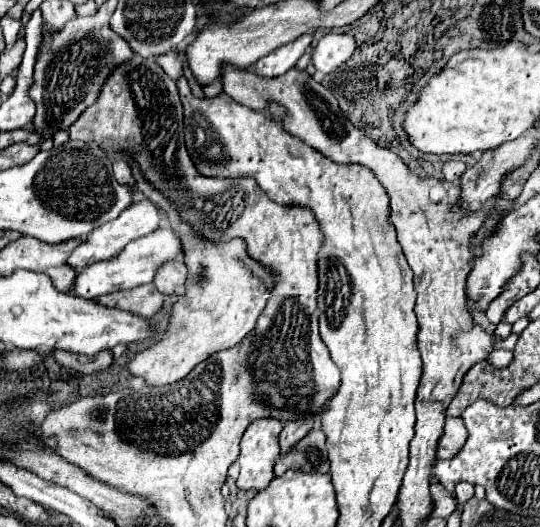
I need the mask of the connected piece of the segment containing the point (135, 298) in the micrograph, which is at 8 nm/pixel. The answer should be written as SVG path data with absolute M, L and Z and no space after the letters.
M153 283L135 287L131 291L115 291L115 293L99 297L99 303L107 307L115 307L115 309L119 307L119 309L143 315L143 317L153 317L161 309L163 301L165 301L165 295L157 291Z

